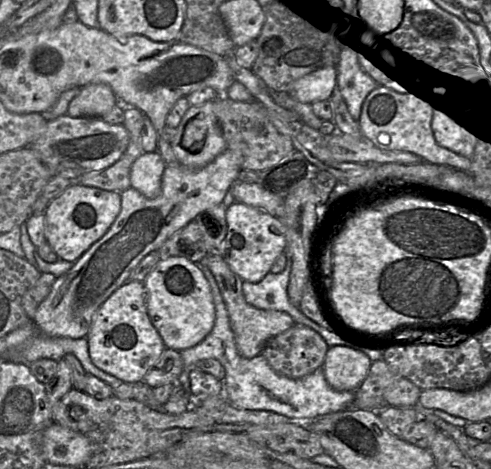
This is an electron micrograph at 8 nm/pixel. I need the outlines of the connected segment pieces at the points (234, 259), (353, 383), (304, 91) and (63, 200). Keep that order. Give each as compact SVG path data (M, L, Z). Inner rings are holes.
M239 202L230 205L225 215L227 233L222 258L242 281L260 282L270 272L274 261L286 247L285 226L282 220Z
M329 347L322 365L327 383L336 391L355 391L367 377L372 361L359 349Z
M326 66L294 81L288 93L301 103L312 104L319 100L330 99L336 85L336 67Z
M73 182L51 200L44 212L45 241L59 259L74 263L109 230L121 209L121 192Z

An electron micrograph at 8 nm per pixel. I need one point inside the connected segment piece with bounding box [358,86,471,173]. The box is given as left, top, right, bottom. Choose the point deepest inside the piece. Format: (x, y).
(393, 120)

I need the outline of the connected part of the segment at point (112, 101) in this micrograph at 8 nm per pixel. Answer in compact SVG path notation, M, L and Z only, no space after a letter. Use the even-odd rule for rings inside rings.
M92 83L82 87L78 95L70 101L67 114L73 118L102 118L118 103L121 102L108 85Z

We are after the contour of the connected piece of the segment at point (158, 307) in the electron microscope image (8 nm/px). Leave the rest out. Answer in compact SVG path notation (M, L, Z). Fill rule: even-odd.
M183 257L161 259L143 282L145 305L151 323L166 348L181 351L199 344L212 330L215 307L201 266Z

